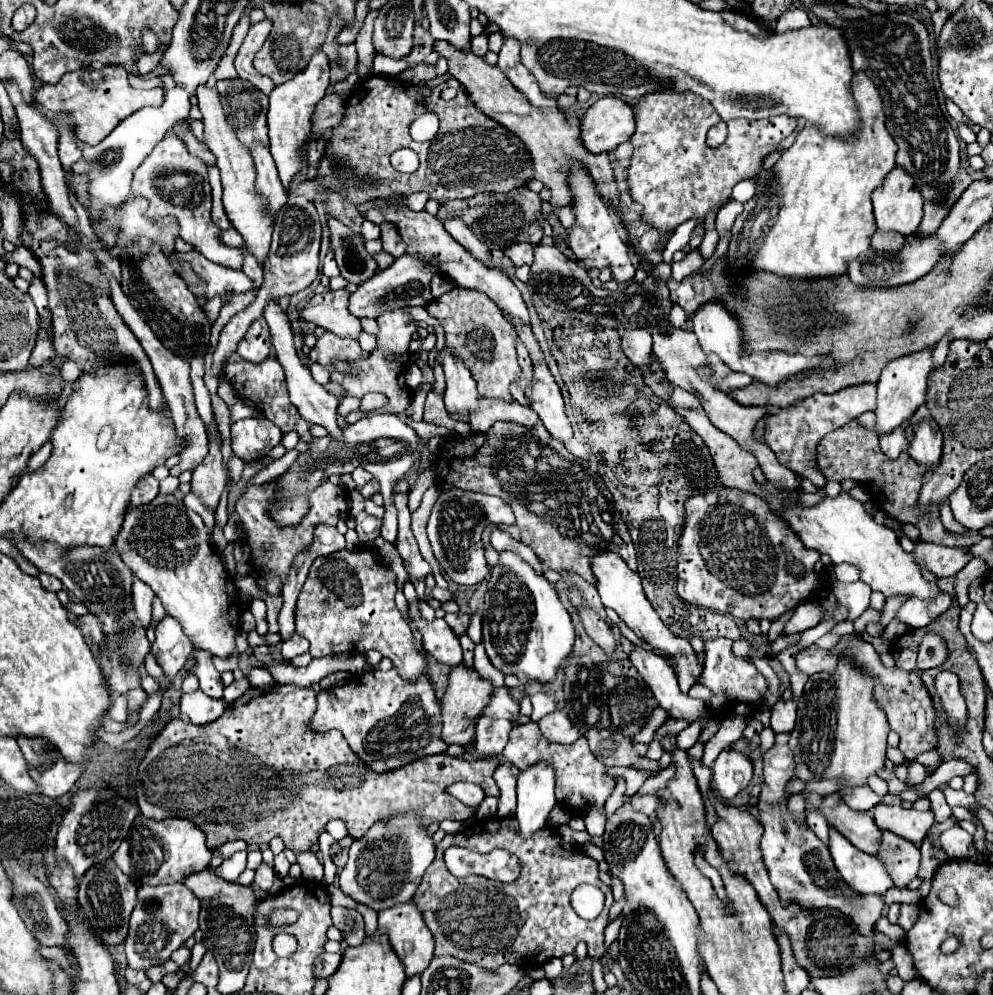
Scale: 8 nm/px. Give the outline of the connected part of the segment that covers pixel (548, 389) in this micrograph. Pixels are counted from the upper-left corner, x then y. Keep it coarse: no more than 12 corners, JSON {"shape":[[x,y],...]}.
{"shape":[[545,361],[525,389],[551,437],[567,445],[573,431],[559,385]]}

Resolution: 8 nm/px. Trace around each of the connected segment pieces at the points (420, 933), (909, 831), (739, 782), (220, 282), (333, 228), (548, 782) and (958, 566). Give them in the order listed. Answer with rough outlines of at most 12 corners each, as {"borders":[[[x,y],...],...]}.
{"borders":[[[417,905],[379,911],[407,977],[423,973],[435,941]],[[877,805],[873,821],[911,843],[935,823],[933,811]],[[725,749],[713,763],[713,791],[731,799],[753,775],[751,759]],[[197,251],[179,253],[207,285],[207,299],[253,287],[243,271],[211,263]],[[335,217],[327,227],[341,276],[357,285],[377,261],[365,241]],[[533,765],[517,777],[523,837],[541,829],[555,807],[555,769]],[[917,543],[913,555],[937,577],[957,575],[973,559],[967,547]]]}

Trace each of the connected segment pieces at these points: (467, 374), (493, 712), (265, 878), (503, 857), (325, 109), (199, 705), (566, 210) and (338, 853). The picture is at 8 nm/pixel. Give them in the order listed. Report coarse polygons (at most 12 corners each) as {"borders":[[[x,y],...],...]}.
{"borders":[[[443,347],[447,411],[467,415],[479,405],[477,383],[461,357]],[[495,689],[483,715],[511,719],[519,713],[507,689]],[[261,863],[255,871],[255,885],[271,895],[273,867]],[[445,849],[455,877],[481,875],[511,883],[521,873],[517,855],[505,849],[475,853]],[[325,95],[313,115],[313,137],[339,125],[345,101]],[[199,689],[181,695],[181,715],[195,725],[219,719],[227,703]],[[555,207],[553,211],[565,229],[575,225],[570,207]],[[331,845],[331,859],[337,867],[347,863],[349,847]]]}

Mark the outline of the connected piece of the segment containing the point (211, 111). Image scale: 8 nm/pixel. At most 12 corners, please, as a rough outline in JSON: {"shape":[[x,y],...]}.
{"shape":[[199,85],[205,143],[225,213],[265,267],[275,217],[255,193],[253,157],[227,125],[221,93]]}

